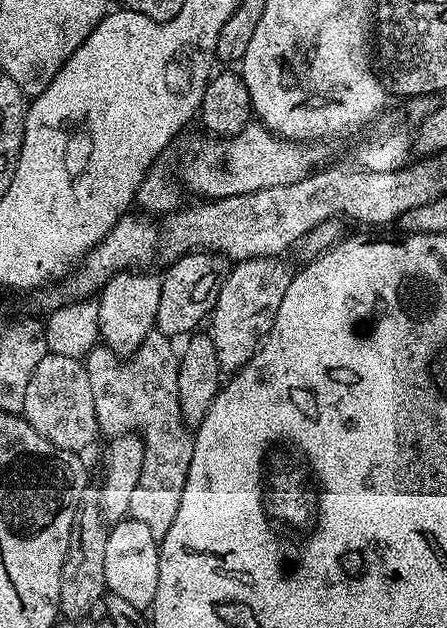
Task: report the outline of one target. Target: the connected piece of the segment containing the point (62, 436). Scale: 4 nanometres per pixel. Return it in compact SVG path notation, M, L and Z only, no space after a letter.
M48 353L40 360L25 389L21 415L32 428L36 428L36 432L40 432L40 436L44 436L44 440L56 444L56 448L82 452L100 434L88 372L79 359L68 356Z

